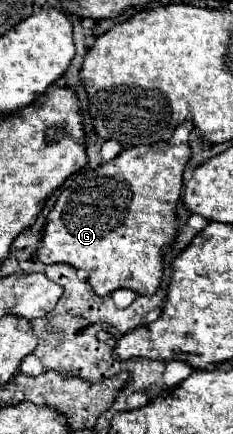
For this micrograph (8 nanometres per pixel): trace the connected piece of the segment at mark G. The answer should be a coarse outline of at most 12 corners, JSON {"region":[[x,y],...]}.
{"region":[[193,122],[65,188],[37,258],[97,296],[163,280]]}

